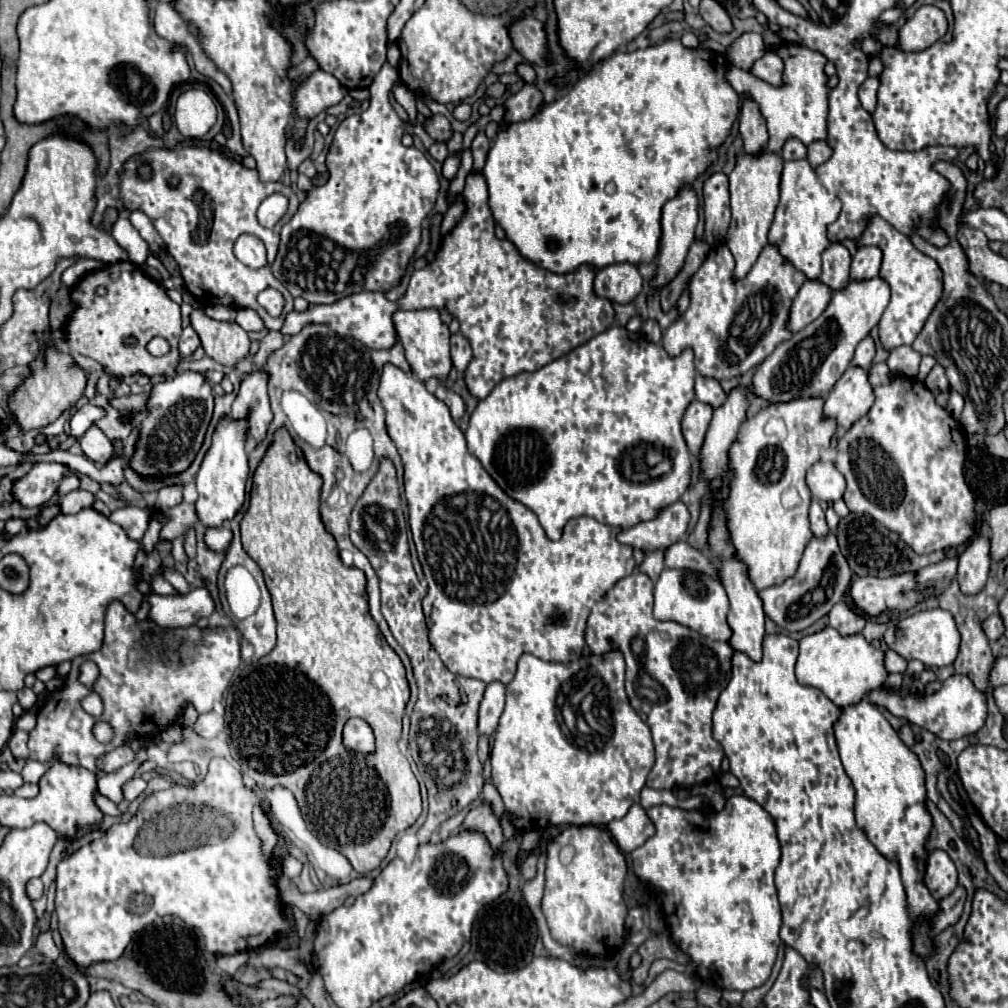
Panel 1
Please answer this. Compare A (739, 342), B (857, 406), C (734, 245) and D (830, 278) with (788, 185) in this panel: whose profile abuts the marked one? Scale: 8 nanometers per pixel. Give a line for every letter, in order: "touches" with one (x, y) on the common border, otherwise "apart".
A: touches (786, 261)
B: apart
C: touches (777, 203)
D: touches (821, 261)

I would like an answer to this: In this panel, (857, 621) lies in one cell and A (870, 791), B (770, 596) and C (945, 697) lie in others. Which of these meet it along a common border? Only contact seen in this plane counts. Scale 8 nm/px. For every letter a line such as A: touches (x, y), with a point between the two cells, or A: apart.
A: apart
B: touches (833, 606)
C: apart

